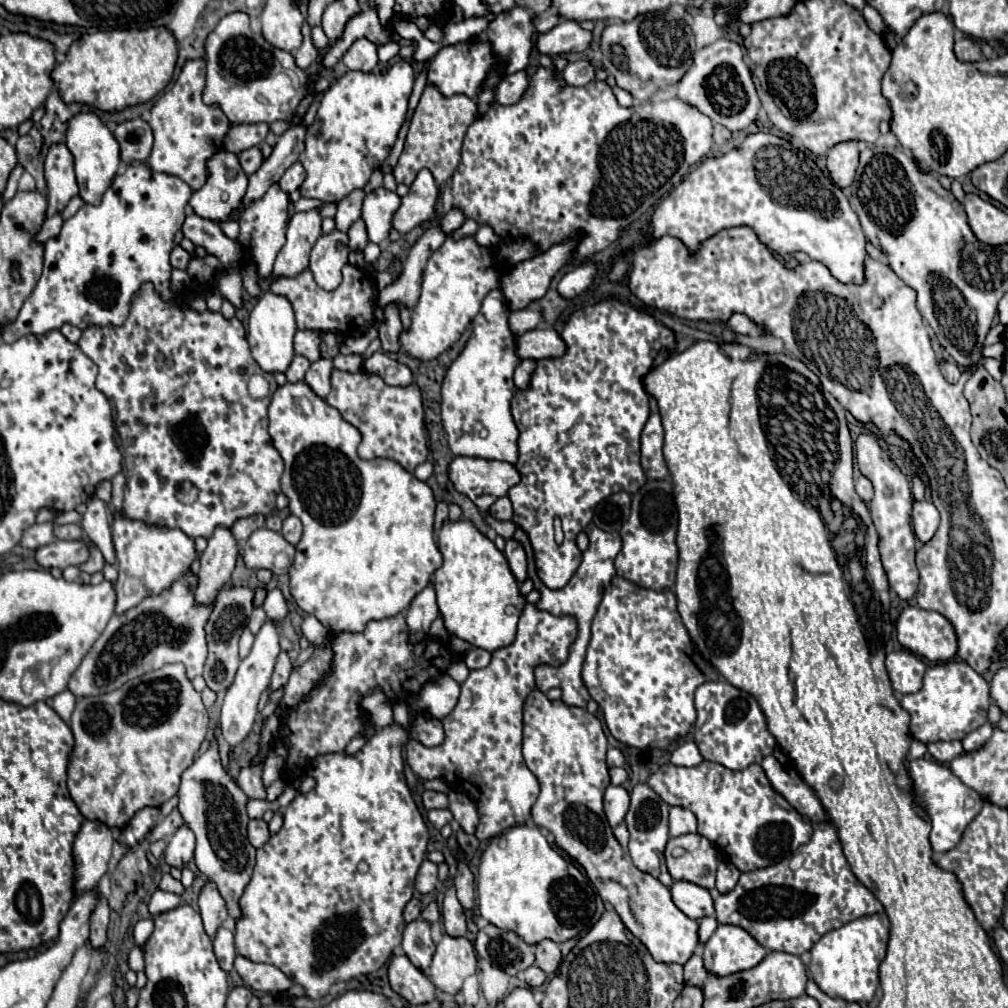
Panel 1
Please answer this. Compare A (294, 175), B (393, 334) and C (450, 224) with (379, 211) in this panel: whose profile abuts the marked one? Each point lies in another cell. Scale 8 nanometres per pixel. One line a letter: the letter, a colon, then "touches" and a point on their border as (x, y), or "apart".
A: apart
B: apart
C: apart

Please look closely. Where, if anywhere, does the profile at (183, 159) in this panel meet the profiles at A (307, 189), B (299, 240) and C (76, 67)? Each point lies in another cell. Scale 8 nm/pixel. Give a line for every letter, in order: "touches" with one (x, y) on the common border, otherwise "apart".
A: apart
B: apart
C: touches (169, 85)

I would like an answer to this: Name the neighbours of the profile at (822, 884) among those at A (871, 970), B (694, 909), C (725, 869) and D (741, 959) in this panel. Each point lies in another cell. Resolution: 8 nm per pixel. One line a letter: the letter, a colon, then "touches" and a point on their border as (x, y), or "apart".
A: touches (843, 925)
B: touches (713, 906)
C: touches (732, 889)
D: touches (746, 931)

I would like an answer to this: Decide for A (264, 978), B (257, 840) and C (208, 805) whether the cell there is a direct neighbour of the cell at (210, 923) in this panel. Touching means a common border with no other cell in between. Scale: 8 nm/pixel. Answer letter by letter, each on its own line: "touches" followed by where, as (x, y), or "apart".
A: apart
B: apart
C: touches (220, 894)

